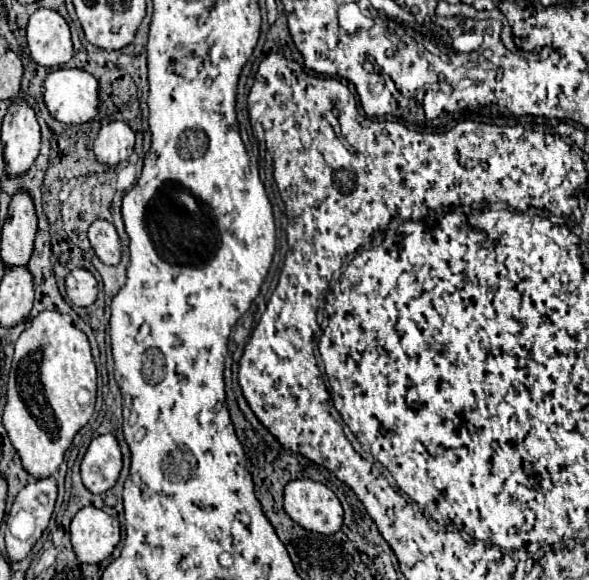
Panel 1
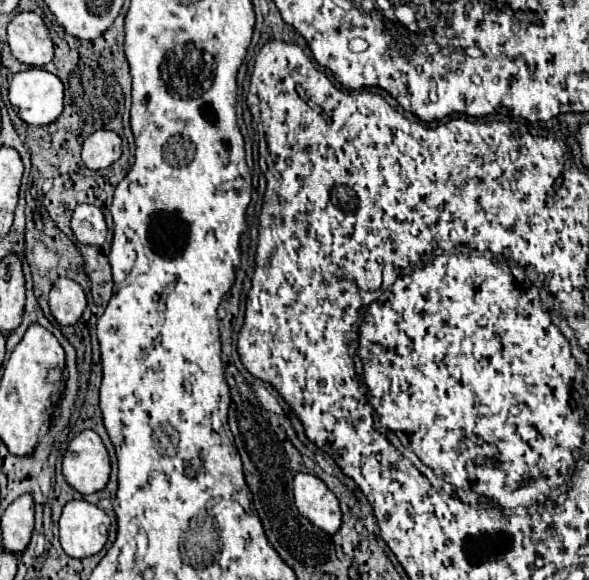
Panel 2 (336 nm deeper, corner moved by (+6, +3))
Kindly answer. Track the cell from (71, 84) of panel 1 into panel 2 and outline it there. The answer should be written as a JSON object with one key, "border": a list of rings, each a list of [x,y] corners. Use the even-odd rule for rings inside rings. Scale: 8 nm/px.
{"border":[[[41,68],[23,70],[9,82],[9,102],[23,122],[51,124],[63,112],[63,84]]]}

